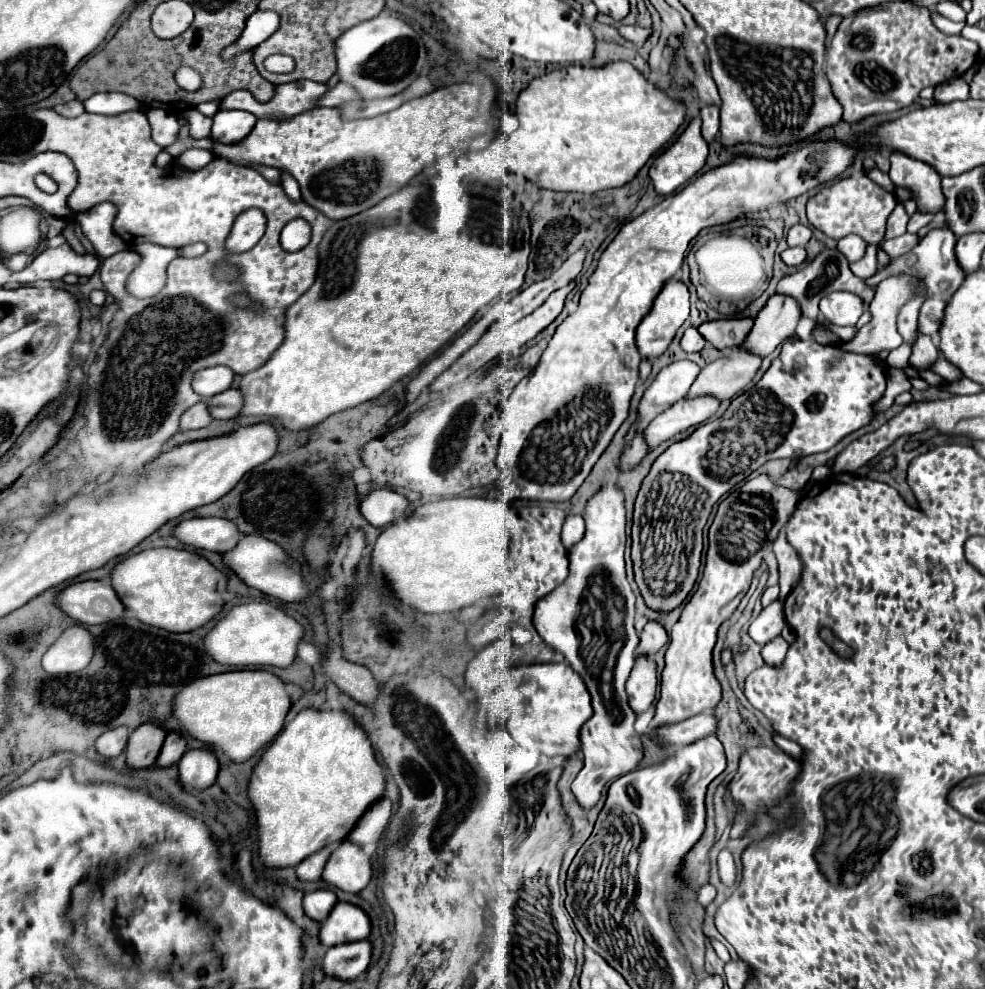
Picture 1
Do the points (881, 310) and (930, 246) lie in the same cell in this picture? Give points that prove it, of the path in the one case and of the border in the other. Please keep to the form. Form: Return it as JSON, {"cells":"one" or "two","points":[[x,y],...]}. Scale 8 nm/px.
{"cells":"two","points":[[875,288],[882,280],[890,276],[908,275],[921,280],[924,283],[925,290]]}

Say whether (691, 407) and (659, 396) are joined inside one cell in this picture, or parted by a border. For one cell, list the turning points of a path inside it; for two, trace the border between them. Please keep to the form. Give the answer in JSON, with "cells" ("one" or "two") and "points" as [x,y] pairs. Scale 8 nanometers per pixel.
{"cells":"two","points":[[643,433],[647,425],[658,414],[670,408],[672,404],[678,403],[678,400],[681,400],[688,394]]}

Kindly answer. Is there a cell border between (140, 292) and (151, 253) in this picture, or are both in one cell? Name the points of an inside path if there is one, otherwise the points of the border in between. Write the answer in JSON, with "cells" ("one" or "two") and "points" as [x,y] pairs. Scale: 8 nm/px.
{"cells":"one","points":[[150,273]]}

